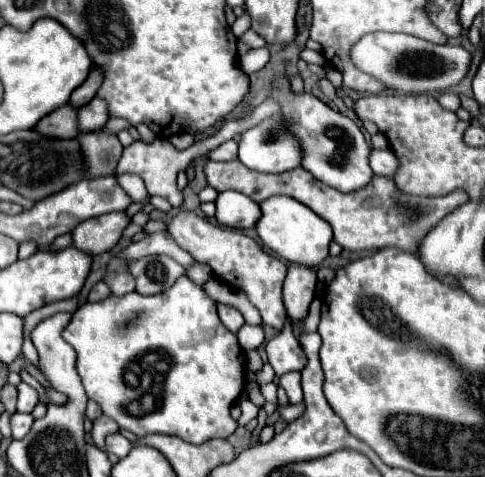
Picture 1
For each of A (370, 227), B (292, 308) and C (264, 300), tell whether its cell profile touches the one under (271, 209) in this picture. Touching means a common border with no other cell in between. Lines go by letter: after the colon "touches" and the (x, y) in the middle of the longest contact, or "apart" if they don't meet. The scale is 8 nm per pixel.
A: touches (306, 206)
B: touches (303, 264)
C: touches (280, 257)

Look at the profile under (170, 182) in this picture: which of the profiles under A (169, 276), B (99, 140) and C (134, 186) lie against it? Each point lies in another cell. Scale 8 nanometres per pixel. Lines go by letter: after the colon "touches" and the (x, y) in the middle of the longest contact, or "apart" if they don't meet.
A: apart
B: touches (117, 162)
C: touches (140, 178)

